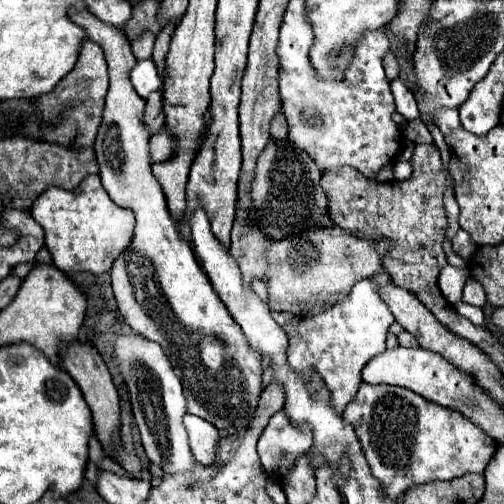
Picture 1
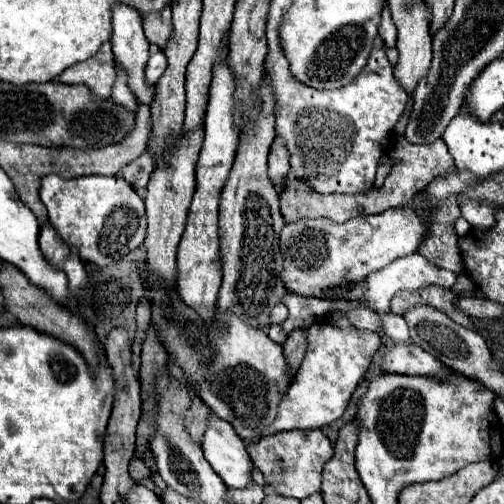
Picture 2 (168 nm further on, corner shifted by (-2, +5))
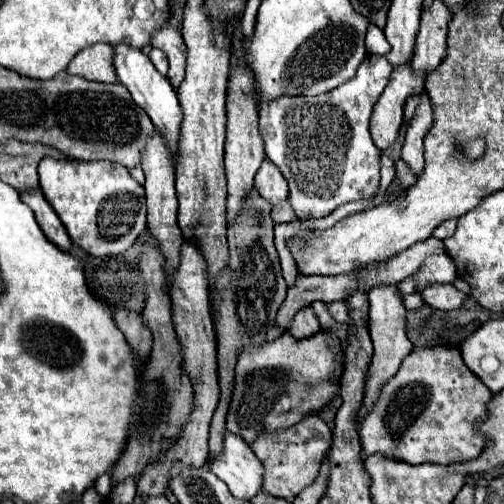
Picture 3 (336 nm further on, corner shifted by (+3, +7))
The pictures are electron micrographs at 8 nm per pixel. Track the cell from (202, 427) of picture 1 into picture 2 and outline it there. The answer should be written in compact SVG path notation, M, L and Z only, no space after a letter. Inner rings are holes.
M212 415L204 431L202 451L212 469L222 477L228 487L246 487L250 483L252 463L246 453L244 441L236 435L234 427L224 419Z

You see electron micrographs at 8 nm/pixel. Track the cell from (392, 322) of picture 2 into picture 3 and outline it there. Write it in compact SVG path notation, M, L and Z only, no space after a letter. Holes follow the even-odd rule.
M343 301L327 303L327 311L331 313L331 317L333 317L337 323L349 323L349 309L345 307Z

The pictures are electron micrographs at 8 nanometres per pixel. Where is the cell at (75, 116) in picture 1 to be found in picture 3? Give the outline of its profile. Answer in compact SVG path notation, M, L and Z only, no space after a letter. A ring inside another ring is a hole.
M95 43L83 51L79 51L77 57L67 67L67 73L81 75L89 81L99 83L117 83L117 73L113 67L113 45L107 43Z

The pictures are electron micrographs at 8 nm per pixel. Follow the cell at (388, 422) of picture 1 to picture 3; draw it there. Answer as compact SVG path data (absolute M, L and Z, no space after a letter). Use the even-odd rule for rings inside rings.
M435 345L413 349L403 359L397 375L381 389L373 411L363 419L359 437L365 455L385 453L411 465L449 465L479 457L485 437L475 429L475 421L487 417L487 401L493 393L463 363L457 349Z

